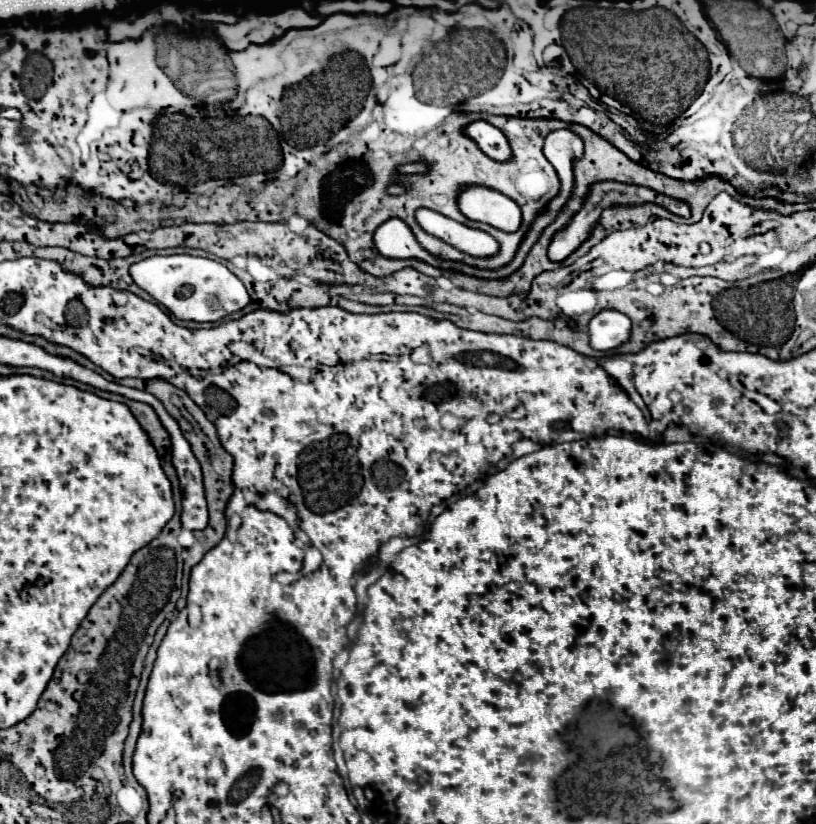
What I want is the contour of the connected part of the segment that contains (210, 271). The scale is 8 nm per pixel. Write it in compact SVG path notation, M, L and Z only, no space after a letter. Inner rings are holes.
M189 254L151 256L141 262L135 262L129 268L129 274L141 290L151 294L159 304L167 306L179 320L217 322L227 314L245 308L251 302L245 286L227 266L203 256L189 256ZM185 284L193 286L191 296L179 296L179 290Z

